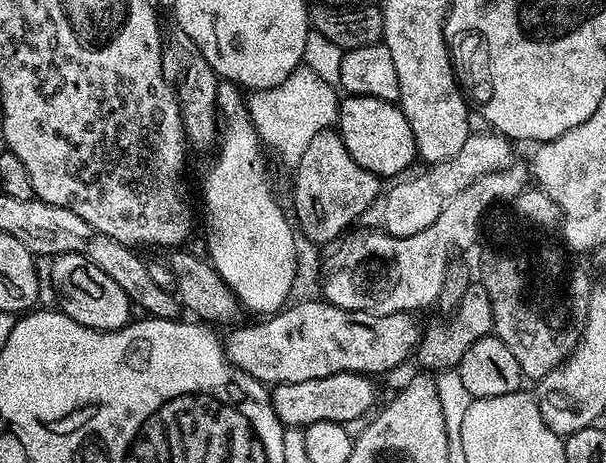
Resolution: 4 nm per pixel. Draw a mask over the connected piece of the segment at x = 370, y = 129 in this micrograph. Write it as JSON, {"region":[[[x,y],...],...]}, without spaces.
{"region":[[[359,94],[343,97],[338,108],[336,129],[356,164],[383,179],[393,179],[415,165],[416,140],[401,105]]]}

